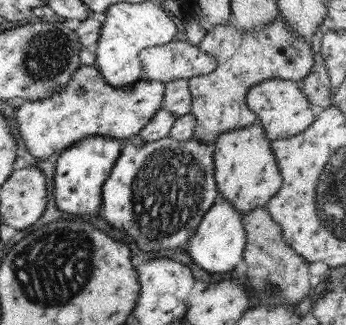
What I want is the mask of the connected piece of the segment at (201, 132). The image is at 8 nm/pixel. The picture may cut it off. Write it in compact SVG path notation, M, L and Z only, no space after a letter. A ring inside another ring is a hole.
M278 17L251 32L237 30L229 22L214 24L197 43L197 48L217 61L216 68L210 73L187 79L191 95L188 114L195 119L192 138L209 144L215 142L219 133L258 123L256 114L245 104L246 92L253 85L268 79L300 83L313 63L310 41L297 36Z

